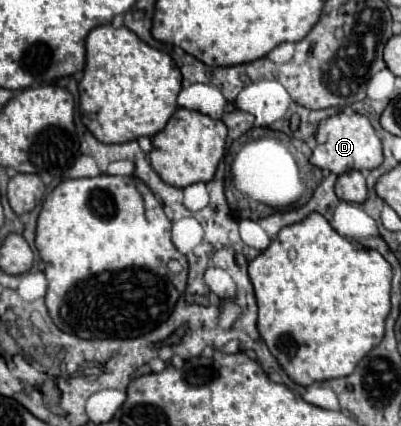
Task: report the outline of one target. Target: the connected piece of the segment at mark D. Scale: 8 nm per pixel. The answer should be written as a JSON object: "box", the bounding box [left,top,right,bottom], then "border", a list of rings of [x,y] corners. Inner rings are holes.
{"box":[310,114,382,174],"border":[[[334,114],[320,122],[316,130],[316,142],[318,146],[312,152],[310,162],[318,168],[326,168],[334,174],[344,174],[350,170],[362,170],[368,172],[382,164],[382,144],[376,136],[376,130],[372,128],[370,120],[362,114]]]}

